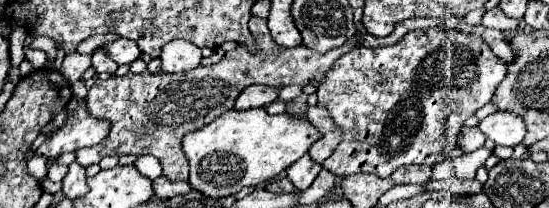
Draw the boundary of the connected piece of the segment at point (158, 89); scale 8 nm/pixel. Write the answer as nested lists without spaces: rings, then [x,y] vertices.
[[[253,16],[249,20],[255,44],[259,54],[251,54],[243,45],[238,45],[219,64],[199,66],[189,72],[181,74],[167,74],[157,72],[151,74],[149,70],[141,74],[125,74],[125,76],[111,76],[109,80],[95,80],[89,90],[89,112],[97,118],[107,118],[111,122],[109,136],[91,148],[77,150],[77,162],[81,166],[99,164],[105,156],[121,156],[121,154],[153,154],[163,164],[163,176],[169,180],[187,180],[189,178],[189,162],[181,150],[181,138],[191,132],[199,130],[205,124],[219,118],[223,112],[235,106],[237,94],[251,84],[267,84],[267,86],[319,86],[325,78],[325,72],[333,66],[333,62],[343,56],[339,48],[329,50],[325,54],[313,52],[307,46],[283,48],[277,46],[269,34],[267,20]]]

